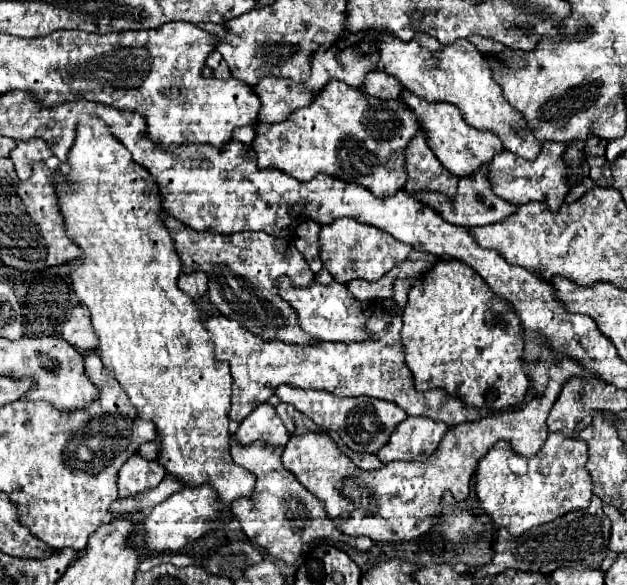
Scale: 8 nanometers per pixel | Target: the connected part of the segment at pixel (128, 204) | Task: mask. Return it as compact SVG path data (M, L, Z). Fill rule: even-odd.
M83 114L79 116L79 124L77 124L77 136L75 142L67 154L67 164L69 164L69 172L67 174L57 174L55 178L55 188L57 188L57 200L59 200L59 212L65 220L65 230L67 236L81 248L83 256L79 258L79 262L75 264L73 272L71 272L71 280L73 280L73 290L79 298L79 302L91 312L91 322L93 322L93 330L99 336L99 346L95 348L95 352L101 356L101 362L105 366L105 370L119 382L119 386L123 386L123 392L129 396L131 406L137 410L137 416L141 416L143 420L151 420L157 428L157 442L159 442L159 458L157 462L167 470L169 476L173 476L177 482L181 482L183 486L203 486L209 484L215 492L217 492L217 500L229 508L235 500L239 498L251 498L253 496L253 488L255 488L255 476L251 472L247 472L245 468L237 466L231 458L229 452L229 442L231 442L231 430L229 430L229 406L231 406L231 372L229 372L229 364L221 362L215 358L215 348L209 336L209 330L205 328L205 320L201 318L201 310L197 306L197 302L179 290L177 286L177 278L181 274L181 258L177 256L175 248L173 248L173 240L169 234L169 228L163 222L163 214L167 214L167 210L163 208L163 196L159 194L159 188L153 180L153 176L147 172L147 168L139 166L137 162L133 162L131 152L109 132L109 126L91 114Z

